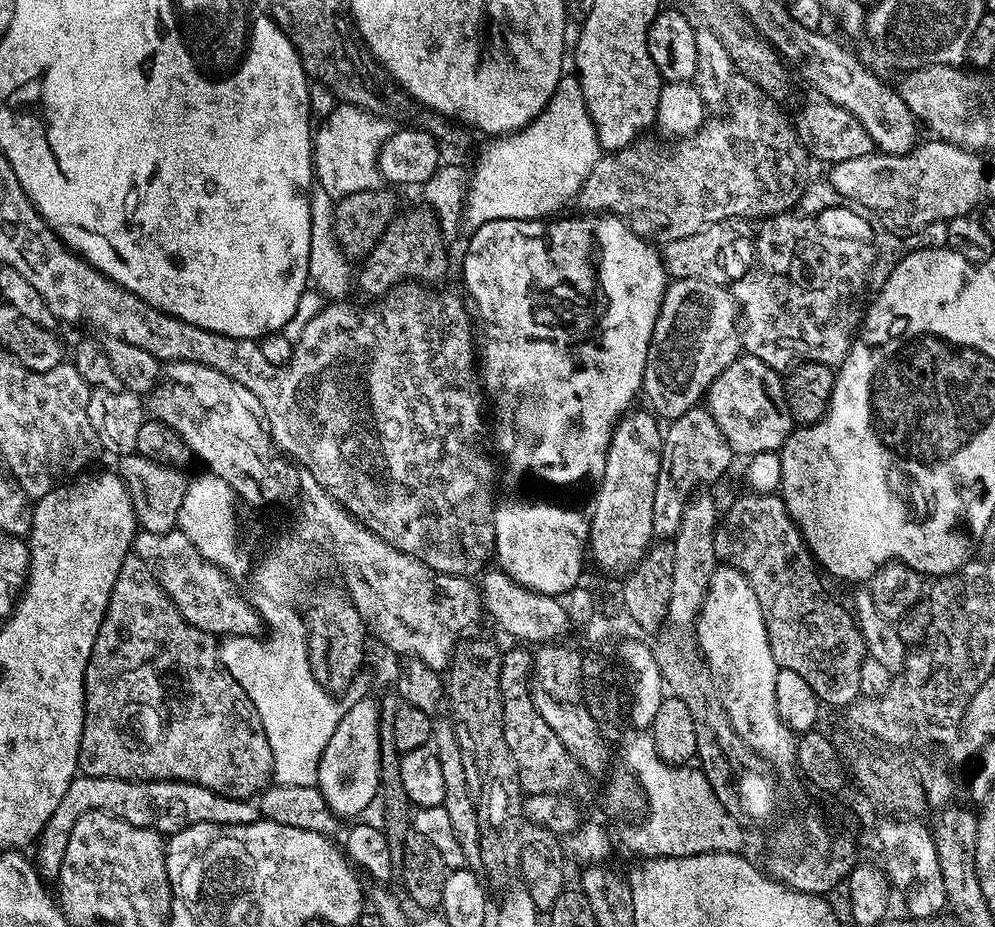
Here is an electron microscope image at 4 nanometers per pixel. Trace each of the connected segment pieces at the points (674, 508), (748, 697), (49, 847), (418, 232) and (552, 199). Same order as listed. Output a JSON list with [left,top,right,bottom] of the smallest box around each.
[[653,406,734,537],[695,563,798,765],[34,774,261,877],[356,210,448,300],[463,82,602,230]]

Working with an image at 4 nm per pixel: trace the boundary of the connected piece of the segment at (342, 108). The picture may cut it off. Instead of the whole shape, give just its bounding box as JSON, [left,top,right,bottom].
[314,103,393,198]

